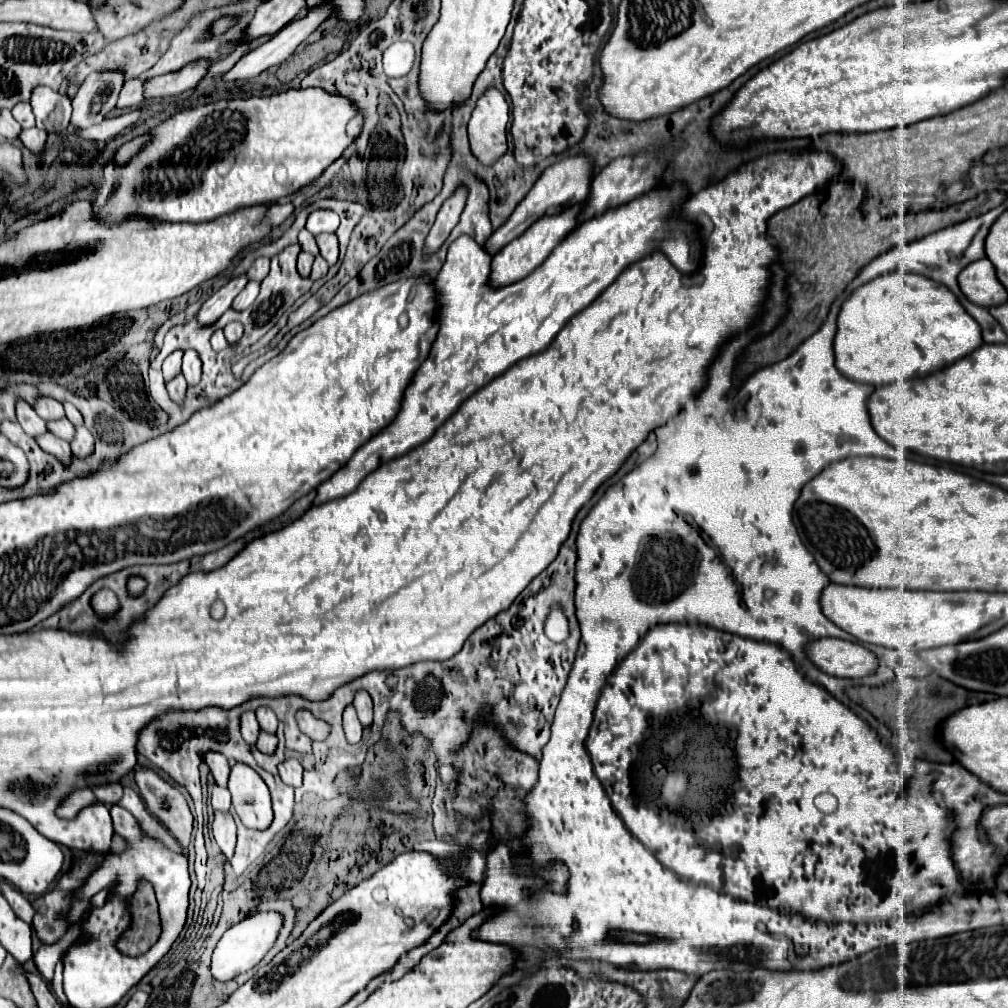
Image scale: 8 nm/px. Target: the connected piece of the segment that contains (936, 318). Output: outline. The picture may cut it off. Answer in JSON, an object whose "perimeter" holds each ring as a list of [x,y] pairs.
{"perimeter":[[[891,272],[887,276],[879,276],[863,284],[851,294],[851,298],[845,300],[837,318],[833,350],[837,370],[843,376],[853,382],[871,384],[879,388],[897,380],[923,378],[931,372],[937,372],[971,354],[981,344],[983,338],[979,324],[965,312],[953,292],[949,292],[941,284],[935,284],[935,280],[927,280],[925,276],[915,276],[909,272]]]}

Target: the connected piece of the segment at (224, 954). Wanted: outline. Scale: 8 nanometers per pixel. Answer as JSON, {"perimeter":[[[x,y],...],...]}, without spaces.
{"perimeter":[[[261,912],[255,916],[249,916],[241,920],[239,924],[231,926],[221,940],[217,942],[213,956],[211,956],[211,978],[217,982],[227,982],[233,980],[235,976],[251,970],[253,966],[259,964],[259,960],[265,956],[265,952],[273,946],[277,932],[281,928],[281,916],[277,912]]]}

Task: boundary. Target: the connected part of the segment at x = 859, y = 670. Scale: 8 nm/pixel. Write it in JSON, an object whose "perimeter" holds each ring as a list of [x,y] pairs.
{"perimeter":[[[841,638],[813,640],[807,646],[807,656],[823,672],[837,678],[863,678],[877,674],[883,662],[865,646]]]}

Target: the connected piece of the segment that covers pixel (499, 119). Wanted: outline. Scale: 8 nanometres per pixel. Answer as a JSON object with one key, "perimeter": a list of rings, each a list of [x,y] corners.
{"perimeter":[[[489,86],[477,100],[469,120],[471,150],[483,164],[493,164],[507,150],[507,122],[509,104],[497,88]]]}

